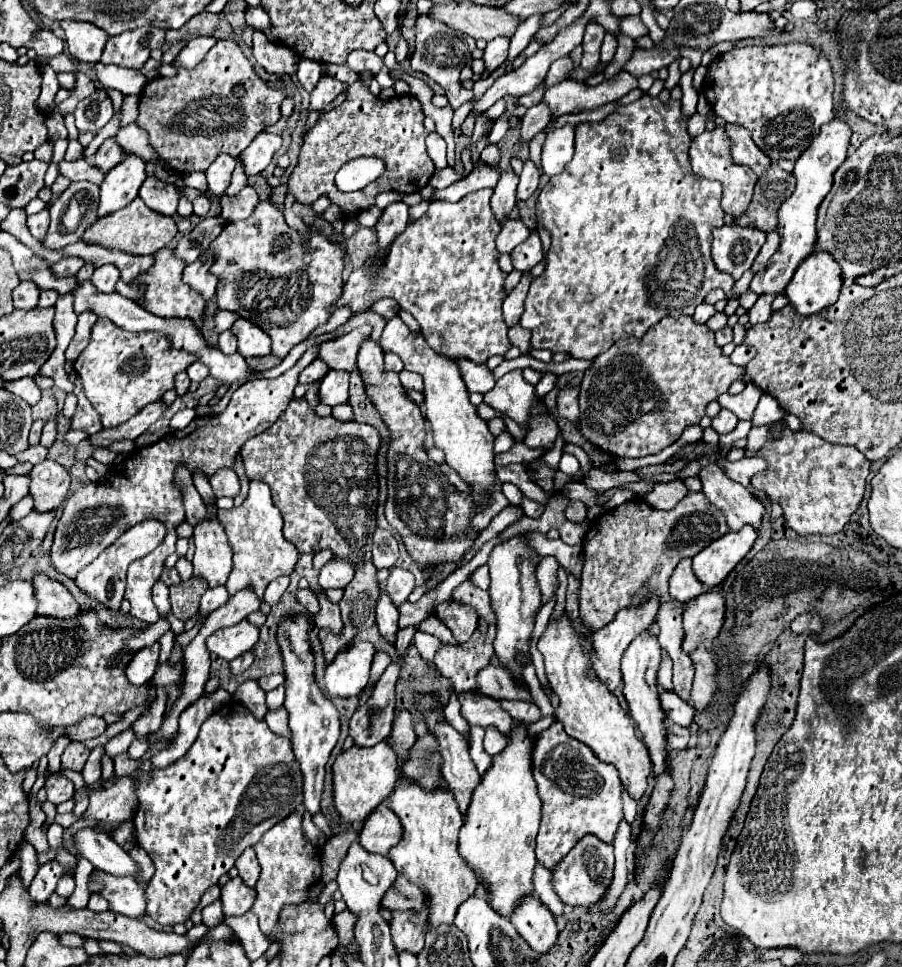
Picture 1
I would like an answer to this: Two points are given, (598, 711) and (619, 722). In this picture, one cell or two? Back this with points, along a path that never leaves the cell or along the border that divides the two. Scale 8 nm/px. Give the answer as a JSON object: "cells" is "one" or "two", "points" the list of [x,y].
{"cells":"one","points":[[607,714]]}

